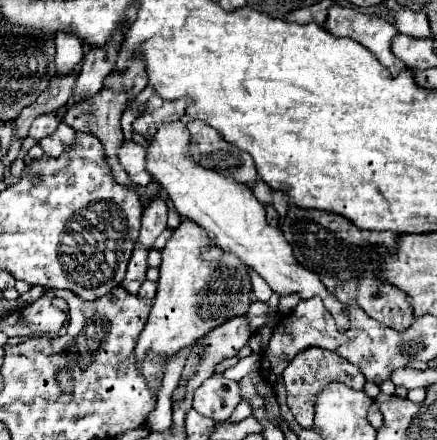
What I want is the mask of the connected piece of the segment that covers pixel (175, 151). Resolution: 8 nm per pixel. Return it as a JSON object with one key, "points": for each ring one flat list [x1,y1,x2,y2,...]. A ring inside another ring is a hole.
{"points":[[178,120,161,126,158,133,150,139,148,147,146,169,166,189,176,211,198,223,204,231,208,231,208,235,212,235,224,251,234,253,242,263,260,273,272,287,272,291,280,295,300,293,302,299,318,295,324,301,326,309,336,317,338,329,344,331,348,327,348,319,344,317,346,305,326,291,318,275,298,265,298,261,292,255,292,247,284,239,282,231,268,225,264,205,250,193,248,187,236,183,232,177,224,177,220,173,214,173,210,169,192,163,192,159,188,157,188,141,190,135,184,123]]}

